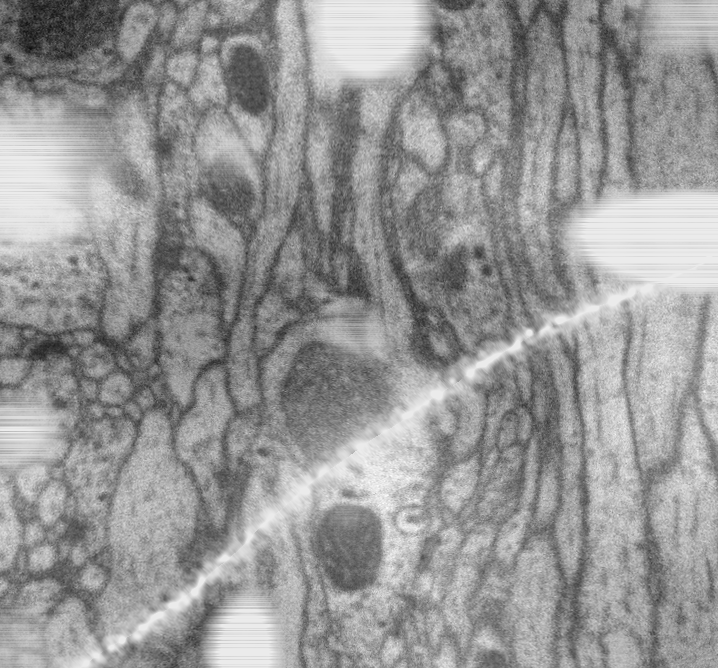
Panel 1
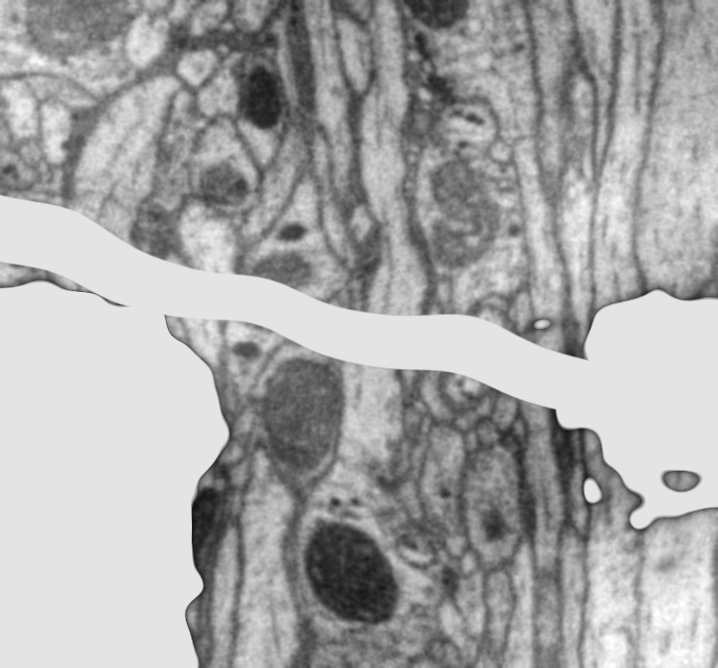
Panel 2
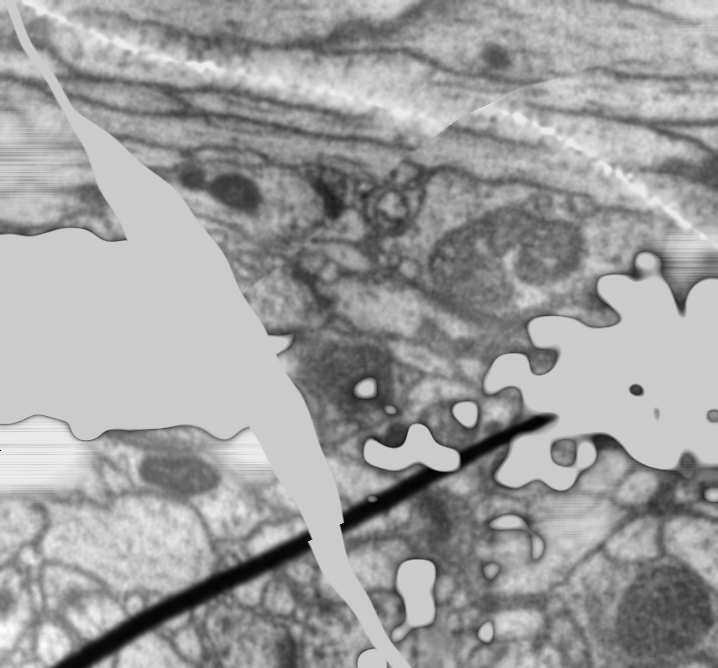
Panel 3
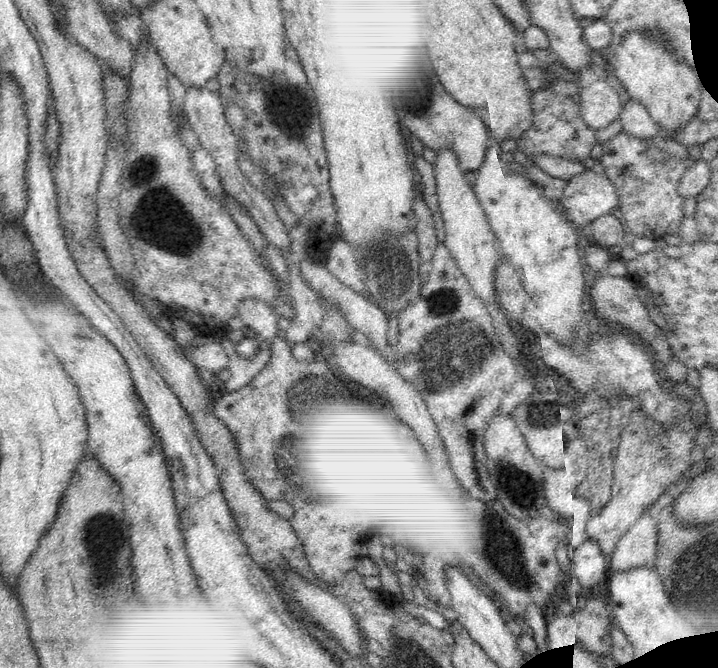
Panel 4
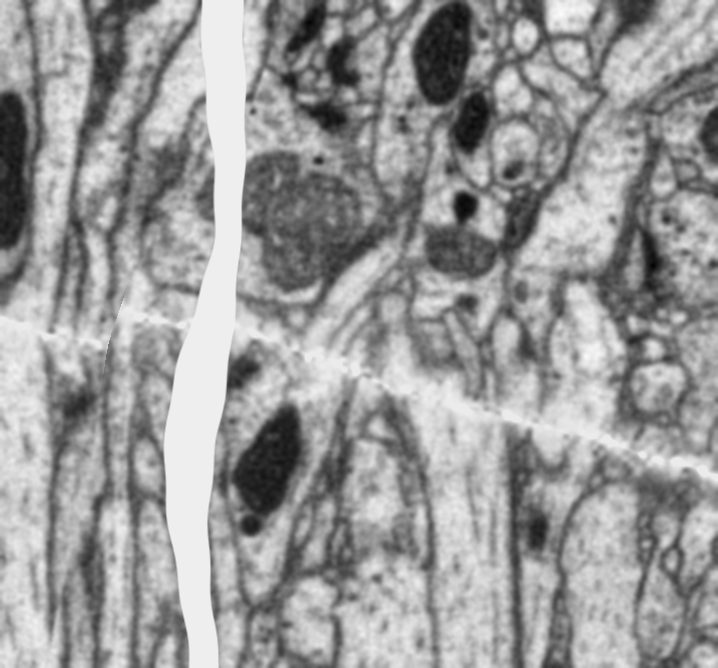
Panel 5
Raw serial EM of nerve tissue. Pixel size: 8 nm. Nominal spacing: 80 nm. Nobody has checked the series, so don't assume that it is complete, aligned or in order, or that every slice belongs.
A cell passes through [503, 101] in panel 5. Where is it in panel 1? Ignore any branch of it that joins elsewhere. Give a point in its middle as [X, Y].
[210, 86]

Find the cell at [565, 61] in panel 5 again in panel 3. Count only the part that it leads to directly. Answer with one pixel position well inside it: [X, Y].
[635, 540]

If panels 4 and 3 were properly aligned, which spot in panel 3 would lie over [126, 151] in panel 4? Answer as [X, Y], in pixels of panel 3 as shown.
[163, 162]

